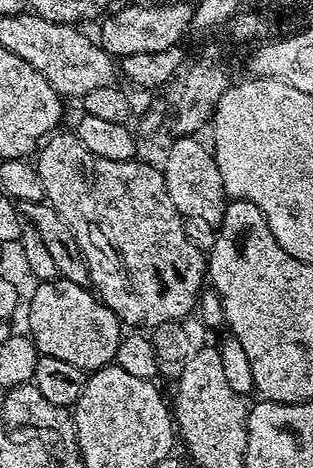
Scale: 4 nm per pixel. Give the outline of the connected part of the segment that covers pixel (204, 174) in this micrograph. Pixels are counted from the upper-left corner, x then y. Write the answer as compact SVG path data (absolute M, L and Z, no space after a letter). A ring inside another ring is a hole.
M183 136L175 139L175 144L166 152L164 175L168 194L172 198L178 213L187 221L199 220L202 224L217 226L224 218L224 210L228 197L224 190L224 182L220 178L220 170L214 161L213 151L201 144L201 139Z

